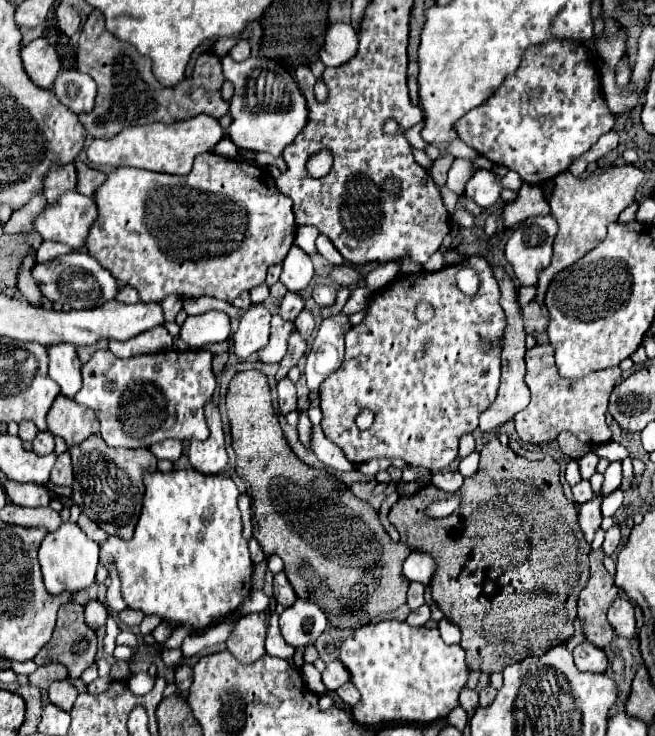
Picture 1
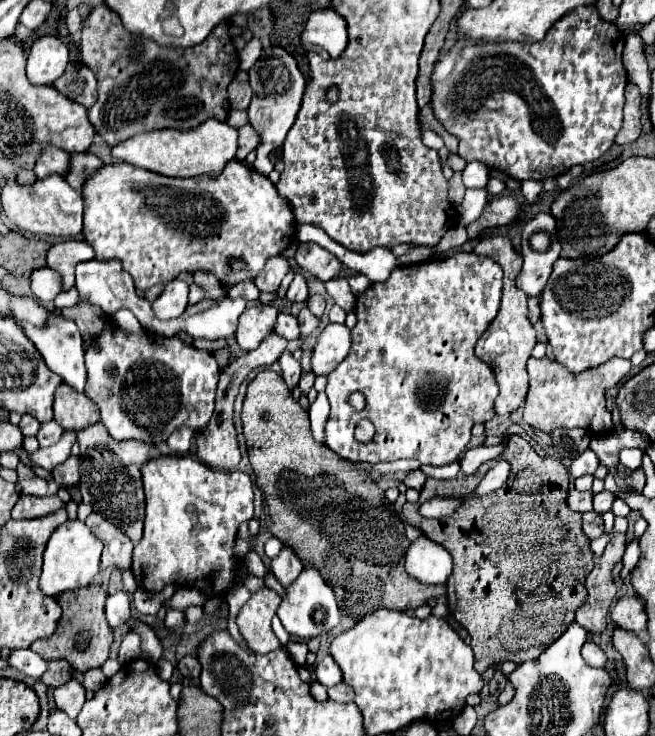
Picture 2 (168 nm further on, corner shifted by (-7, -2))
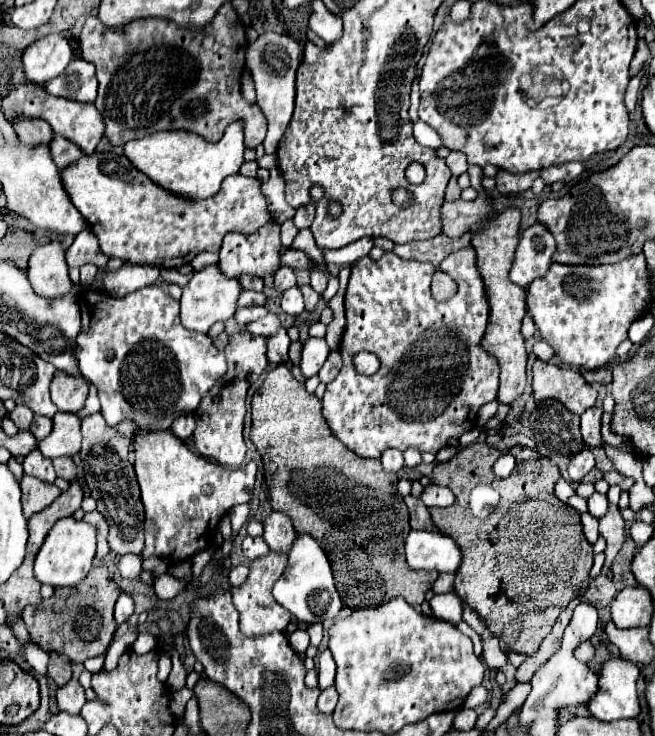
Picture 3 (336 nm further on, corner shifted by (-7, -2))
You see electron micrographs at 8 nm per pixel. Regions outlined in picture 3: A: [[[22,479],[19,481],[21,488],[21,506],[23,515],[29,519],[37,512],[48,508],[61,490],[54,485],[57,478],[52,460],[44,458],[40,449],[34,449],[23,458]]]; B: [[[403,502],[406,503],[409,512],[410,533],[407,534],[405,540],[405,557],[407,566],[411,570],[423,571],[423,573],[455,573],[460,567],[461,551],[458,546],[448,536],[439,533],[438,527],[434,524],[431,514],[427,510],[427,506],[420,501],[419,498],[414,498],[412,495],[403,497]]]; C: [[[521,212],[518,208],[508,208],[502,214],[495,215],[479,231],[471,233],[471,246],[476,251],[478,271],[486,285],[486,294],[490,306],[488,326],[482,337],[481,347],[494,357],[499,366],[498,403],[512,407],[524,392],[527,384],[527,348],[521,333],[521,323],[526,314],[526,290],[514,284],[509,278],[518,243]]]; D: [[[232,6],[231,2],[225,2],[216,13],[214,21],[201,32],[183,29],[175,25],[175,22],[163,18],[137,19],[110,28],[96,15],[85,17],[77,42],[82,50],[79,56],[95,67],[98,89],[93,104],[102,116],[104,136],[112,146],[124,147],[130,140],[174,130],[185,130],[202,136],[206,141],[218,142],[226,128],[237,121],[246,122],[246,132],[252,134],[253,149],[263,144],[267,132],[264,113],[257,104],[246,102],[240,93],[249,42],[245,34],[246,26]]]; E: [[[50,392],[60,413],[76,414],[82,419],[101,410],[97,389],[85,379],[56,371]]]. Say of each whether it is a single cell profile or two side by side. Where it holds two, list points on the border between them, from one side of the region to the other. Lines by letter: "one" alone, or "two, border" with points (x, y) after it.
A: two, border (24, 474), (26, 473), (47, 484), (53, 485)
B: two, border (411, 530), (423, 529), (438, 533)
C: one
D: one
E: two, border (87, 381), (88, 392), (84, 400), (84, 407), (76, 414)

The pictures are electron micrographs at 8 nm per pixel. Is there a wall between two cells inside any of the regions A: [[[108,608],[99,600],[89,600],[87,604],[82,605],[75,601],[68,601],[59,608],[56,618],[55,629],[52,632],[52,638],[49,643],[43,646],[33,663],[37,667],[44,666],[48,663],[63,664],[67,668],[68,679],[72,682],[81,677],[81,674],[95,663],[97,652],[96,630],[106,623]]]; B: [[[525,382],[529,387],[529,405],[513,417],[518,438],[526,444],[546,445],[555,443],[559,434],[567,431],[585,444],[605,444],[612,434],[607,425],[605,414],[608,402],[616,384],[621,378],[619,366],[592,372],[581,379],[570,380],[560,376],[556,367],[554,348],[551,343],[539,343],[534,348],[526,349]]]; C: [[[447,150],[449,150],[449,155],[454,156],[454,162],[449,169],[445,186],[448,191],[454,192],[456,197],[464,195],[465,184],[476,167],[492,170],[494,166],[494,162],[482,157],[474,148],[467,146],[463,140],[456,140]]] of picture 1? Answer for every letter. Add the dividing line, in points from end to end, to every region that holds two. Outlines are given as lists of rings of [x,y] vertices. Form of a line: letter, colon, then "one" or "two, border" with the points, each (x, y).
A: two, border (84, 605), (83, 620), (95, 630)
B: one
C: two, border (481, 157), (473, 159), (457, 157), (454, 159)

